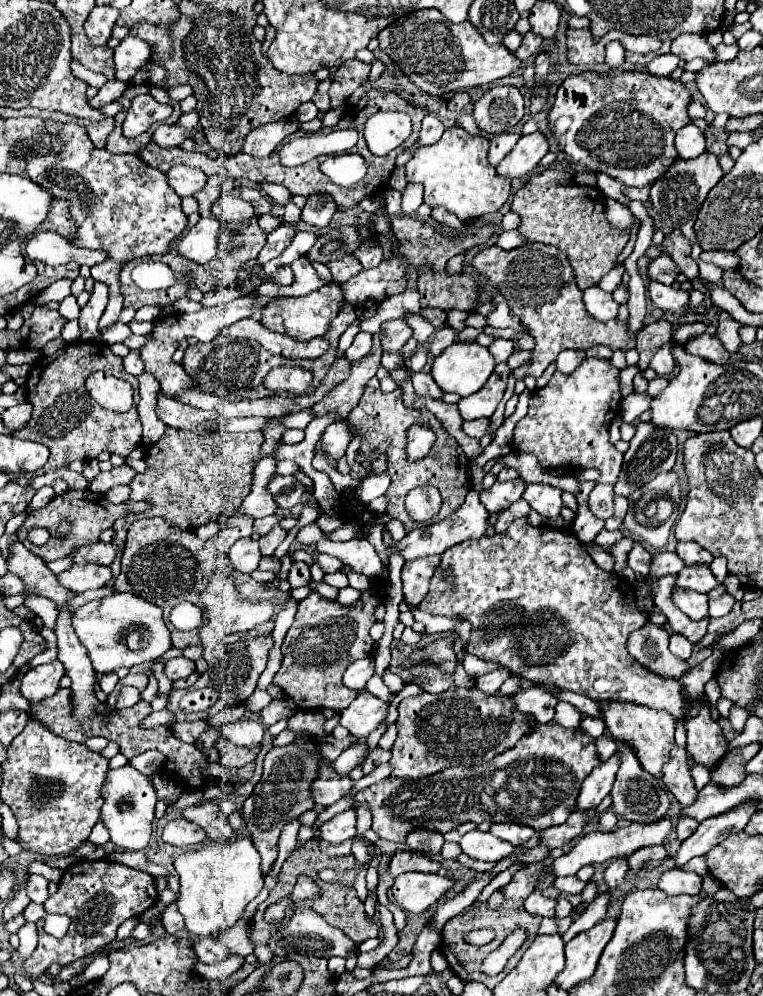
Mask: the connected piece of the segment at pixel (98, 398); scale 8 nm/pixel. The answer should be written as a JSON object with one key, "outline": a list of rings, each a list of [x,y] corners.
{"outline":[[[95,372],[87,378],[87,390],[91,398],[107,410],[127,412],[133,404],[133,388],[129,382],[115,376]]]}

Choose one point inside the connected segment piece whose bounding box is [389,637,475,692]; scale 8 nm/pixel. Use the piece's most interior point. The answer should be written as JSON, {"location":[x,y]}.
{"location":[428,676]}

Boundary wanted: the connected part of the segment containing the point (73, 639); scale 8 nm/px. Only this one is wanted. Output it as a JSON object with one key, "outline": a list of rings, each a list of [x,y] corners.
{"outline":[[[103,586],[103,588],[99,588],[99,590],[89,590],[89,592],[77,594],[73,600],[69,600],[69,606],[65,606],[63,610],[59,610],[59,616],[57,616],[57,622],[55,622],[55,636],[57,636],[57,646],[59,646],[57,660],[67,668],[67,676],[69,676],[71,682],[73,682],[73,684],[71,684],[71,692],[73,692],[75,714],[77,714],[77,718],[81,718],[81,720],[91,718],[93,714],[97,714],[97,712],[95,712],[95,706],[99,704],[99,700],[95,698],[95,690],[93,690],[93,686],[95,686],[95,670],[93,670],[93,666],[91,666],[91,662],[89,662],[89,656],[87,656],[85,646],[79,642],[79,638],[77,638],[73,626],[71,626],[71,616],[73,616],[73,612],[75,612],[79,606],[83,606],[83,604],[95,600],[95,598],[109,596],[109,594],[113,594],[113,592],[115,592],[115,590],[113,590],[111,586]]]}

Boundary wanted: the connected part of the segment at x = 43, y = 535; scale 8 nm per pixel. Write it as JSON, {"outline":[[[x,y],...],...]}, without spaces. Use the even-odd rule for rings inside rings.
{"outline":[[[35,526],[35,528],[31,528],[31,530],[27,532],[27,536],[29,536],[31,544],[43,546],[43,544],[47,544],[47,540],[49,540],[49,530],[47,530],[47,528],[41,528],[41,526]]]}

